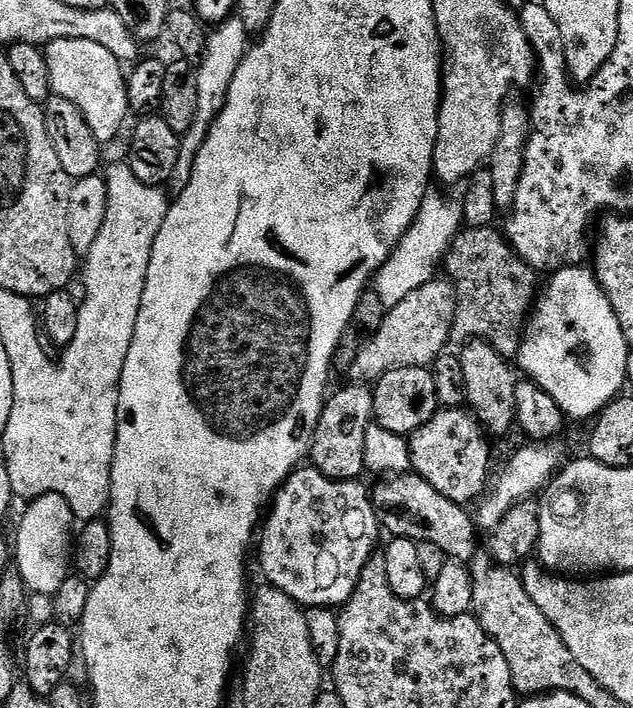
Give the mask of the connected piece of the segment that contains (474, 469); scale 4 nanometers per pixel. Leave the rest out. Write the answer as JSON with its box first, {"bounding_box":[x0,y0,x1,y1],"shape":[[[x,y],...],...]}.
{"bounding_box":[408,408,492,506],"shape":[[[445,408],[436,412],[434,418],[413,432],[408,440],[411,471],[451,502],[468,506],[471,500],[479,501],[490,484],[488,471],[492,468],[492,448],[487,439],[485,429],[480,427],[475,416],[460,408]]]}

